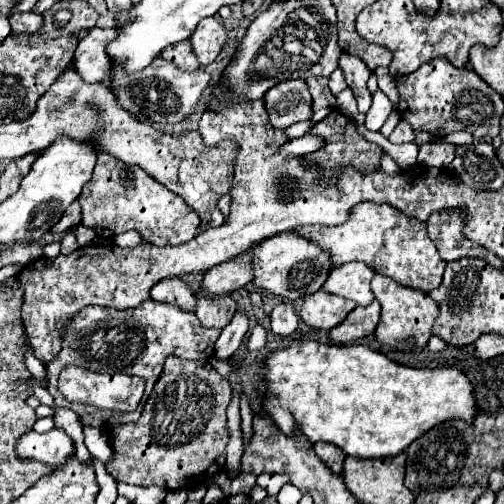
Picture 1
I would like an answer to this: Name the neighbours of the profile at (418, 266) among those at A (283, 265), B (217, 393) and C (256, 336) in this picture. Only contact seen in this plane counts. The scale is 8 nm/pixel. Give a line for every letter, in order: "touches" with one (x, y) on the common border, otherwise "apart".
A: touches (315, 244)
B: apart
C: apart

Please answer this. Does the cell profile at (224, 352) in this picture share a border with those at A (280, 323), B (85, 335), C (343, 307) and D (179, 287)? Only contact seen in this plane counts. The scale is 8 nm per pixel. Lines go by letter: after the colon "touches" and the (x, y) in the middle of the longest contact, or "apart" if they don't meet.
A: apart
B: touches (214, 343)
C: apart
D: apart

